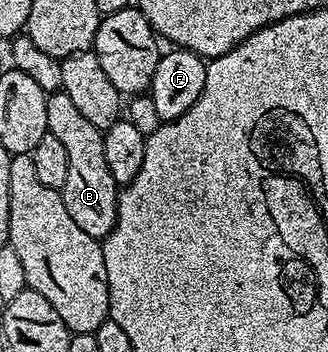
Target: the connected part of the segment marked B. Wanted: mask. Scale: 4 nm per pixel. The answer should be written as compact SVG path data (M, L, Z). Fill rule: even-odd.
M62 91L48 94L46 107L48 131L66 146L66 183L60 190L60 197L66 203L66 211L74 218L74 223L86 231L86 235L103 239L116 226L118 215L118 186L110 167L106 167L106 151L102 151L104 134L94 123L88 122L74 107L70 95Z

